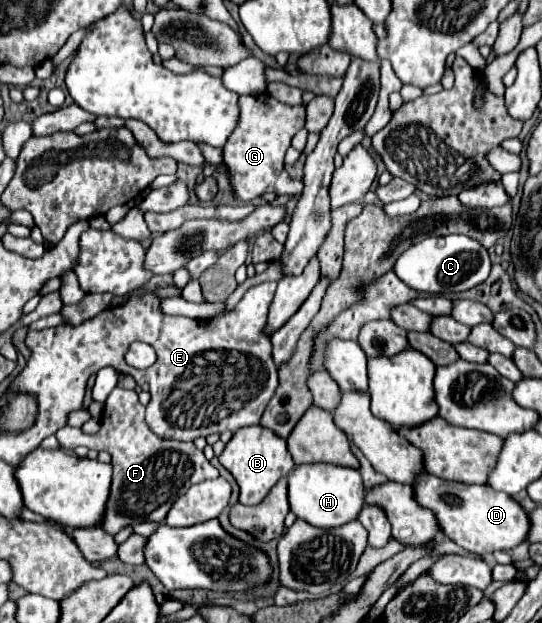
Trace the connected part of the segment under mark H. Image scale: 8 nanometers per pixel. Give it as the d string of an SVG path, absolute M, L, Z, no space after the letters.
M311 463L297 465L287 477L287 497L291 511L305 519L307 523L323 529L339 527L345 521L357 519L363 509L363 481L357 469L331 465L331 463Z

